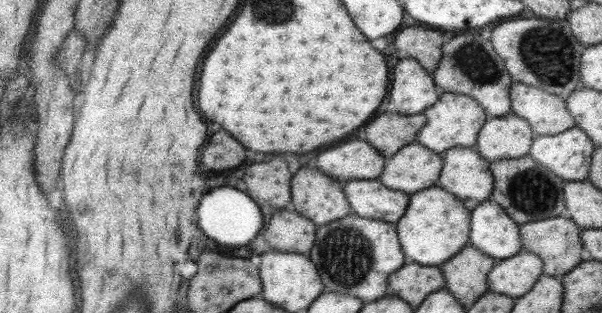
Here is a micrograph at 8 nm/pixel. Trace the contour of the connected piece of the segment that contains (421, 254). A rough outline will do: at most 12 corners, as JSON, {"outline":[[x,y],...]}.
{"outline":[[438,184],[395,223],[405,258],[440,267],[469,243],[470,210]]}

